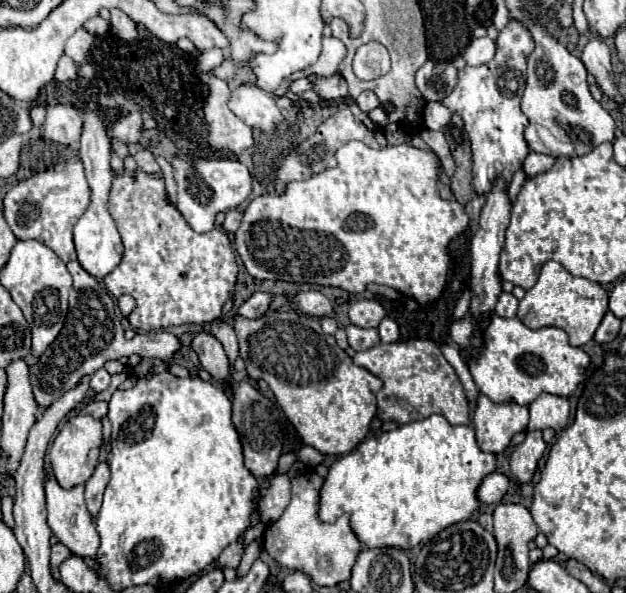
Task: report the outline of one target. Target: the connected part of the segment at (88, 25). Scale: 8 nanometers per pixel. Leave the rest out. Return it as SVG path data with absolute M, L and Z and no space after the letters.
M100 16L90 18L88 22L84 22L84 24L82 24L82 28L84 28L84 30L88 30L90 34L96 34L96 36L104 36L104 34L110 30L108 22L106 22L106 20L102 20Z

